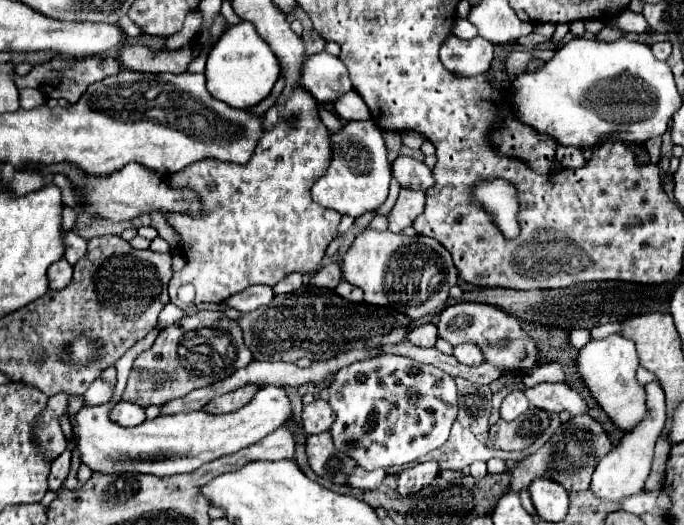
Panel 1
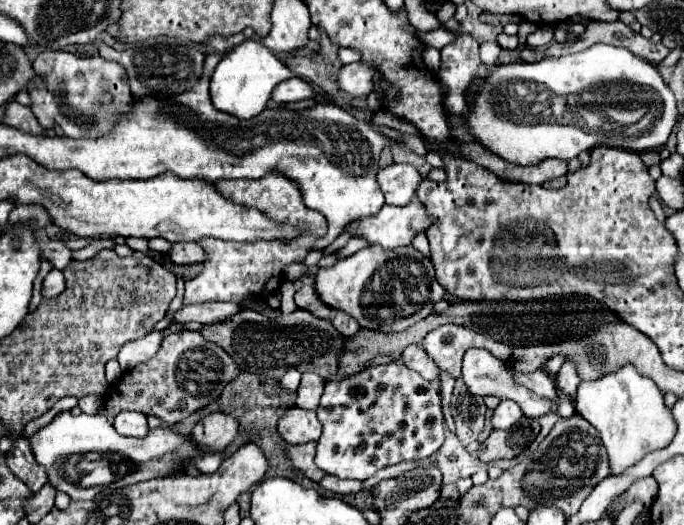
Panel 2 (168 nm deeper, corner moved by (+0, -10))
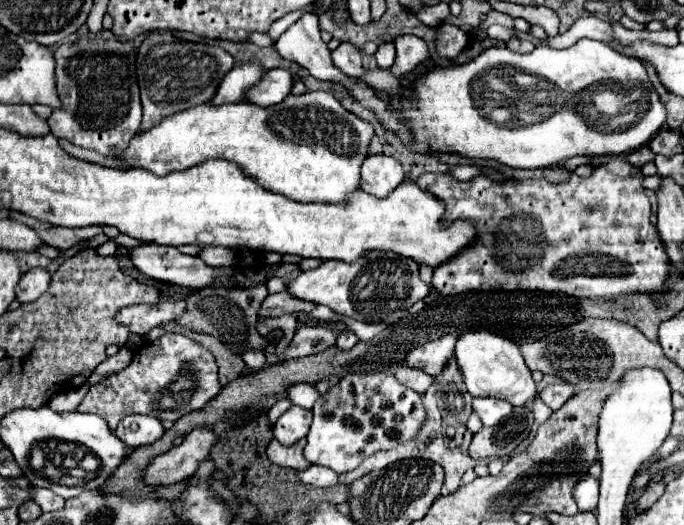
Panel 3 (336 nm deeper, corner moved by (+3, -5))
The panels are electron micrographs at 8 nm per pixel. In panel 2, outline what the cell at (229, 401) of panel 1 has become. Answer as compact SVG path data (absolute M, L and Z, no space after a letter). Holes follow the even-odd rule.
M211 412L193 428L193 438L209 450L223 450L237 436L239 420L225 412Z

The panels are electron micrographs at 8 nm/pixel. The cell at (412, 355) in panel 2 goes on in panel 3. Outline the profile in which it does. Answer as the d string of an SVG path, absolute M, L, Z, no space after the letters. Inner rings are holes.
M400 365L398 369L396 369L396 377L398 377L398 381L402 383L402 385L408 385L412 391L416 391L416 393L426 393L426 389L432 385L432 377L430 375L426 375L426 373L422 373L420 369L410 369L410 367L406 367L406 365Z

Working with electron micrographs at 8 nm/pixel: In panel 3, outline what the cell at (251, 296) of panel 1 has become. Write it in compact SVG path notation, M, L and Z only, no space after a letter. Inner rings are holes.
M162 301L162 303L154 303L154 305L128 305L124 309L120 309L120 313L116 313L116 321L120 321L120 325L124 325L130 333L136 335L144 335L150 329L166 323L166 321L174 321L180 317L180 313L184 313L186 309L186 301Z

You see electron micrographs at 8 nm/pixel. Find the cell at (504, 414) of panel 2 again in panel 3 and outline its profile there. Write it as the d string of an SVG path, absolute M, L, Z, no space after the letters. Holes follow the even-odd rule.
M484 397L484 399L474 399L472 409L480 417L482 425L496 425L500 419L504 419L512 411L512 405L502 399Z

